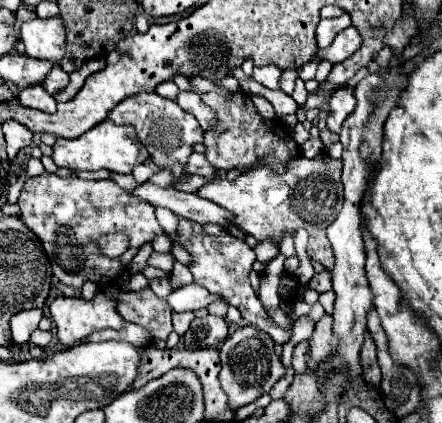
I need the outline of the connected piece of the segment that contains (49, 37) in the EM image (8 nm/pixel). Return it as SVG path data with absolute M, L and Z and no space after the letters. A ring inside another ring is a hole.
M59 16L49 20L29 20L21 26L21 42L25 44L25 54L39 60L59 62L65 56L65 24Z

